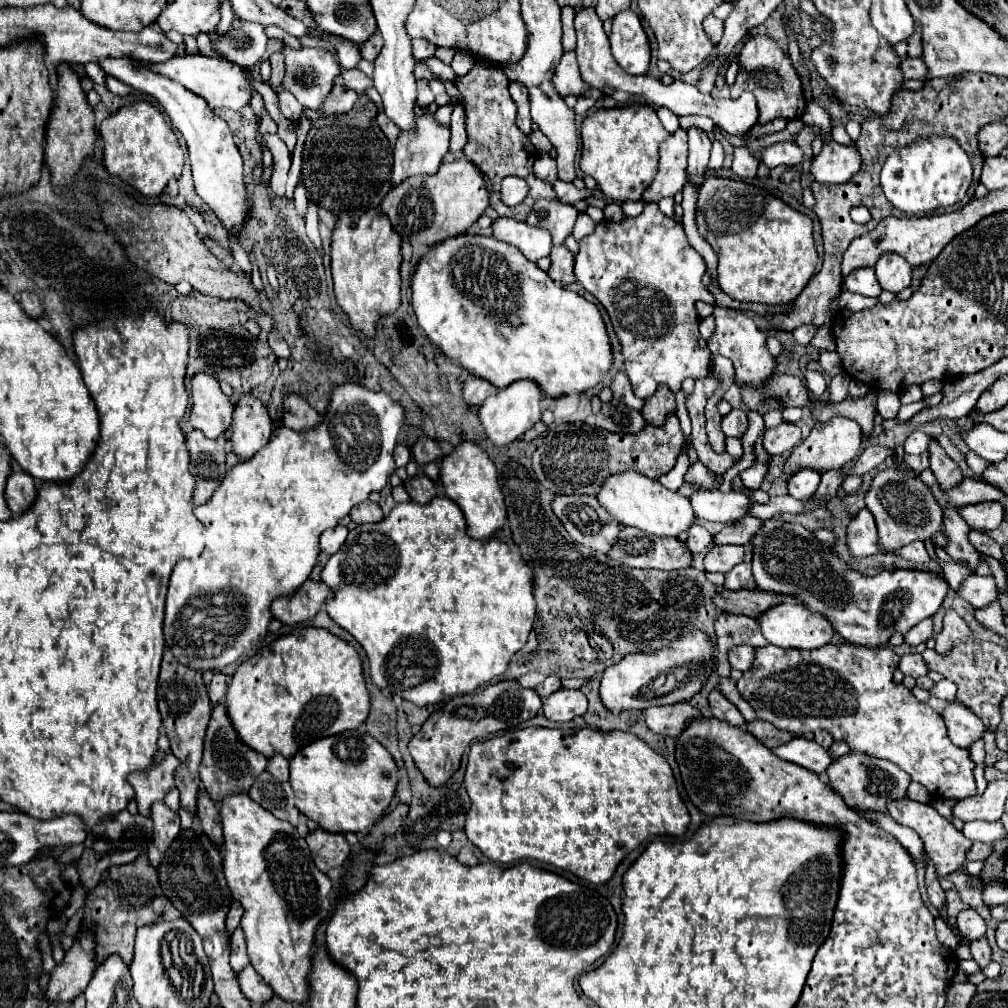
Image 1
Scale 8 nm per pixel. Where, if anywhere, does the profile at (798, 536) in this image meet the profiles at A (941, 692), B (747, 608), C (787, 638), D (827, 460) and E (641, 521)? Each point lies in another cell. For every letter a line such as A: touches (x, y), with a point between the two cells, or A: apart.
A: apart
B: touches (767, 591)
C: touches (813, 611)
D: apart
E: apart

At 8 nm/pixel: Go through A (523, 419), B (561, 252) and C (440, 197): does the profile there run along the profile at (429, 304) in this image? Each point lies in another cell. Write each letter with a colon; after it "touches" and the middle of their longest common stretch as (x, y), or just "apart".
A: touches (524, 379)
B: touches (554, 280)
C: touches (450, 236)

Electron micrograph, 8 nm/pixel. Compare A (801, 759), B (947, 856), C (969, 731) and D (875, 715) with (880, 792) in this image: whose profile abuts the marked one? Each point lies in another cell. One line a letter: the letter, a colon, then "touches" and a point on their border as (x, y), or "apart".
A: touches (827, 768)
B: touches (890, 800)
C: apart
D: touches (884, 759)

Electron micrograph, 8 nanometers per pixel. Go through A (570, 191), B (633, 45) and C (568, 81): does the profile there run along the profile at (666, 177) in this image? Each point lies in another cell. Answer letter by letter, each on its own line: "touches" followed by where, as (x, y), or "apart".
A: apart
B: apart
C: apart

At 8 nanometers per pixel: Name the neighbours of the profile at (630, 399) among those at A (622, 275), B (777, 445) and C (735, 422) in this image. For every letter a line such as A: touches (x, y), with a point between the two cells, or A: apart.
A: touches (632, 388)
B: apart
C: apart

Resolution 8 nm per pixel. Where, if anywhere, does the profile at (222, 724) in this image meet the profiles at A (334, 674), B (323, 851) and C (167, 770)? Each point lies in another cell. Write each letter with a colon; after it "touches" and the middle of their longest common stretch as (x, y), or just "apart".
A: touches (239, 737)
B: apart
C: apart

